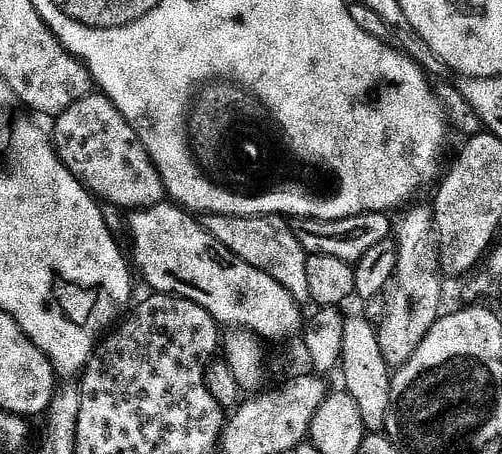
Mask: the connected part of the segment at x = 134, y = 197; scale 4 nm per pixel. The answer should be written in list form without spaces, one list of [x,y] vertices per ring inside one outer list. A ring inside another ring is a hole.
[[[93,91],[78,103],[71,105],[65,113],[59,114],[56,121],[56,141],[54,148],[60,155],[60,161],[71,173],[78,174],[81,181],[101,202],[109,201],[123,211],[148,209],[151,205],[159,205],[165,200],[166,190],[160,173],[154,167],[146,147],[142,147],[142,139],[130,127],[128,120],[114,107],[114,103],[103,93]]]

